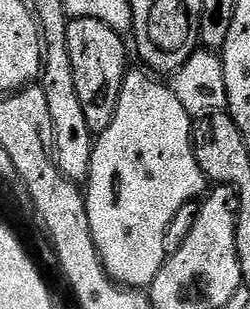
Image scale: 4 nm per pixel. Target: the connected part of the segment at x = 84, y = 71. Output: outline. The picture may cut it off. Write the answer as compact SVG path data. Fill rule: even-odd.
M84 17L68 20L67 34L69 55L73 58L73 79L77 79L77 96L81 98L81 107L85 107L85 119L89 122L91 132L98 135L109 127L109 123L113 123L123 90L123 78L129 72L124 38L105 27L105 23Z

